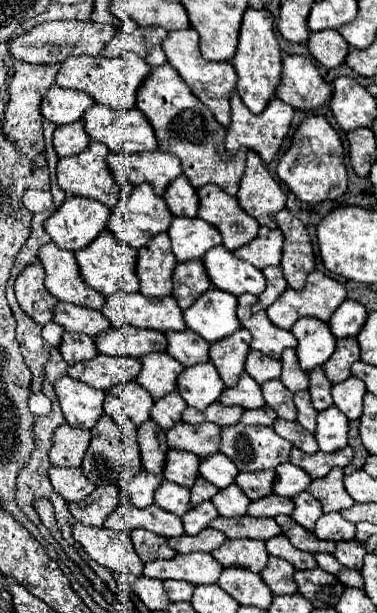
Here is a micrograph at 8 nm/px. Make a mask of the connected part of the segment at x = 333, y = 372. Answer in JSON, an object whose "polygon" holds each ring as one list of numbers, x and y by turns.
{"polygon":[[348,337,348,339,338,339,336,341,336,351,334,355,328,359,328,363,324,365,324,371,326,371,326,377,332,381,332,383,342,383,346,381,352,373,350,373,350,367,354,361,360,359,360,345,354,337]]}

